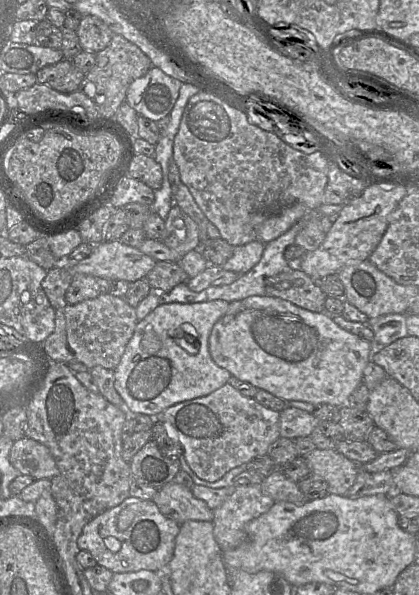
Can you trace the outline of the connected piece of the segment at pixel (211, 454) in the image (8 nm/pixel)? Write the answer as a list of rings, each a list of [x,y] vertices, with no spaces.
[[[226,383],[204,397],[170,406],[156,418],[145,414],[128,415],[122,428],[122,440],[135,432],[150,431],[155,419],[160,420],[182,445],[184,457],[195,474],[214,482],[231,469],[268,454],[272,444],[281,437],[279,414]]]

